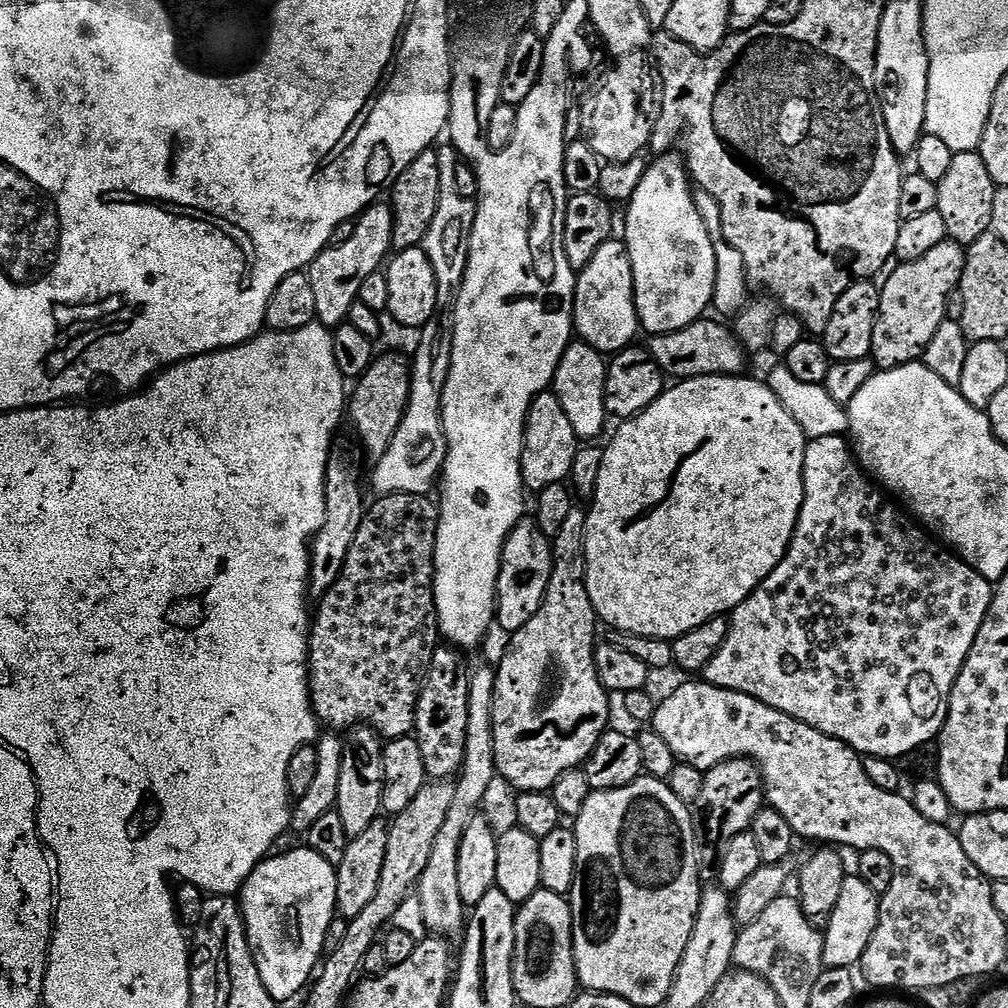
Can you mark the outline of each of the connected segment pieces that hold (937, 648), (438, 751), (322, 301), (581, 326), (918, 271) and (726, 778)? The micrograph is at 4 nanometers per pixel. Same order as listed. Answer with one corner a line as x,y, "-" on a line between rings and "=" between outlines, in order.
844,436
814,438
813,440
808,440
804,446
804,501
800,507
800,517
796,523
796,529
792,535
792,541
788,547
788,552
782,558
782,562
775,568
775,570
772,571
772,573
767,576
767,578
765,578
764,581
761,582
740,605
732,609
728,621
728,637
722,642
718,654
714,654
712,661
705,666
702,676
709,684
713,684
719,688
725,688
726,690
741,692
747,696
753,696
754,698
758,698
758,702
762,702
774,710
782,710
782,714
790,714
795,720
802,721
806,726
810,726
814,730
818,730
827,736
832,736
836,740
841,740
844,745
848,748
852,748
861,757
881,756
884,760
895,761
897,759
896,756
904,756
907,752
912,752
915,748
922,747
923,744
930,743
929,745
931,745
933,741
939,737
942,726
944,725
944,720
948,716
948,695
952,692
952,684
958,678
958,674
964,665
964,659
970,654
970,646
974,644
974,638
978,634
978,630
982,626
985,617
988,616
988,608
992,604
993,591
993,585
989,580
982,578
982,574
978,574
970,565
968,565
968,563
966,563
966,561
961,560
959,556
941,547
941,545
937,543
937,541
933,539
923,527
913,523
913,521
909,519
909,517
905,515
905,513
901,511
901,509
897,507
897,505
893,503
893,501
889,499
889,497
885,495
885,493
881,491
881,489
877,487
867,475
865,475
850,447
849,441
845,439
=
437,646
434,650
432,665
428,668
428,676
424,679
424,689
420,691
416,707
416,727
414,735
418,742
418,750
422,750
424,774
429,781
451,781
459,773
466,758
466,718
468,717
468,677
469,665
464,665
465,653
455,646
=
377,202
370,205
360,213
355,223
354,234
345,243
325,248
307,269
310,286
314,286
316,320
329,330
337,329
347,321
351,304
358,299
362,290
362,282
366,282
370,274
381,271
393,251
394,218
391,203
=
609,238
576,277
576,297
572,311
574,332
583,343
601,354
624,351
641,331
636,313
634,274
628,257
628,246
620,238
=
945,238
917,260
896,264
897,268
880,288
880,309
876,314
872,334
871,359
881,369
897,368
900,364
910,364
923,357
930,338
934,338
934,330
938,330
940,323
946,319
947,312
944,311
948,308
948,295
957,291
964,269
964,254
965,249
961,245
=
727,760
704,772
702,794
698,794
694,805
694,827
698,837
696,857
701,881
717,879
719,858
730,838
751,829
754,814
758,814
766,800
765,784
765,777
751,760

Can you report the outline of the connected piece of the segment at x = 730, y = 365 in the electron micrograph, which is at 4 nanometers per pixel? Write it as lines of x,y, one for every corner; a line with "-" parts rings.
701,318
690,326
673,332
663,332
661,336
652,336
647,351
652,353
652,361
660,367
665,377
677,381
692,380
696,376
738,376
745,371
744,356
746,349
735,333
728,327
723,328
721,321

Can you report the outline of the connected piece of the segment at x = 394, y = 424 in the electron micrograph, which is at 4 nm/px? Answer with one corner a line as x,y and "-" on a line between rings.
377,355
364,375
355,381
356,393
346,412
352,415
352,424
360,435
360,444
372,456
380,456
392,448
392,439
398,434
400,423
408,409
412,393
412,370
409,361
400,356

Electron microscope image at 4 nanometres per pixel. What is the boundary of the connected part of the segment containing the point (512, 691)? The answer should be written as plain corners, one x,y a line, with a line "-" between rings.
572,507
568,517
562,522
562,530
558,530
558,534
551,541
552,545
552,573
550,574
550,586
546,586
546,594
542,606
538,610
538,614
534,614
534,618
530,618
530,622
526,622
526,626
522,626
522,630
511,633
508,649
504,652
500,664
496,668
496,685
494,686
494,758
496,759
496,770
501,777
504,776
510,783
520,792
548,792
554,782
558,782
558,778
562,778
562,774
566,774
570,770
580,768
592,756
594,746
598,746
598,742
602,738
604,732
609,731
608,715
612,712
612,704
610,701
610,693
602,686
602,682
596,676
596,670
592,667
592,654
596,651
598,637
596,637
596,624
598,625
598,617
596,611
592,608
590,602
590,594
586,590
586,582
584,581
584,518
585,513
579,512
579,507

